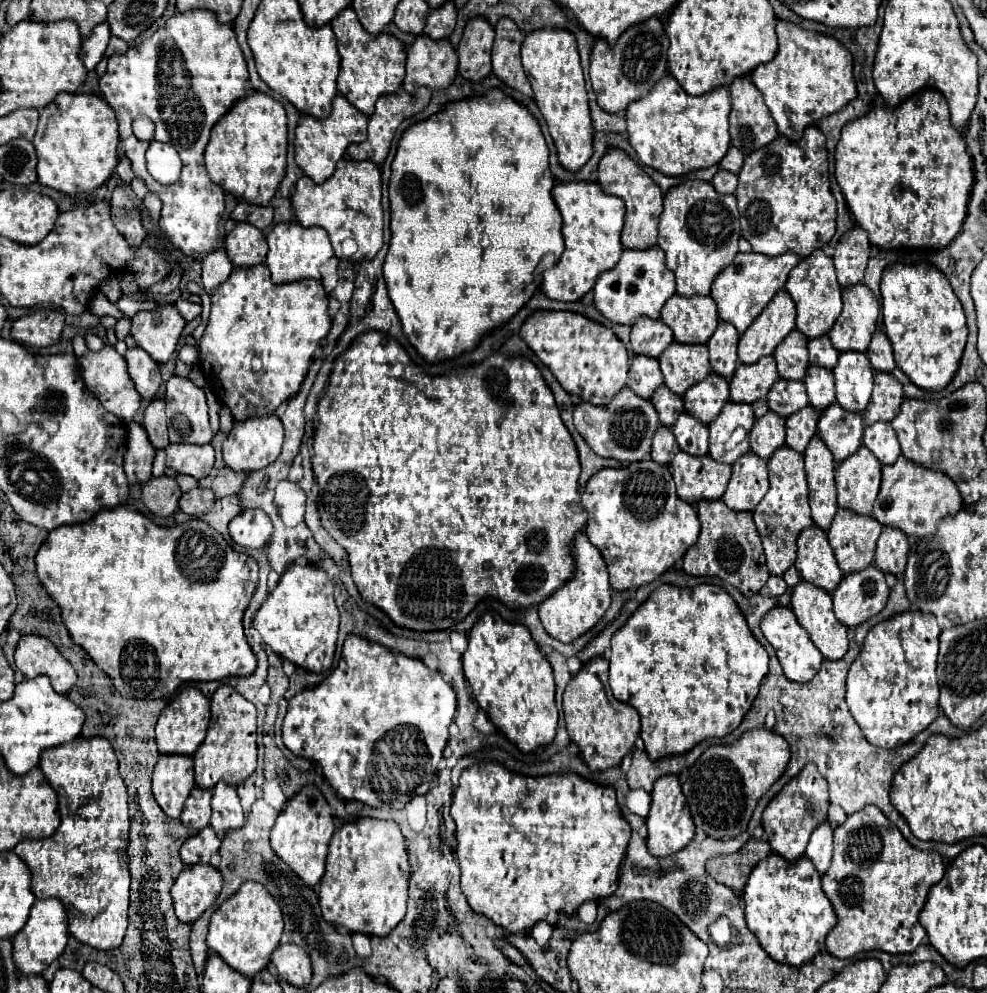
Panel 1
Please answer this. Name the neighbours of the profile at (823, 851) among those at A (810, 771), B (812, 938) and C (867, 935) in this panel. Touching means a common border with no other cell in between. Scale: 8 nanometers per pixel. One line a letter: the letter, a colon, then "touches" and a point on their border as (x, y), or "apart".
A: touches (811, 834)
B: touches (812, 864)
C: touches (831, 853)

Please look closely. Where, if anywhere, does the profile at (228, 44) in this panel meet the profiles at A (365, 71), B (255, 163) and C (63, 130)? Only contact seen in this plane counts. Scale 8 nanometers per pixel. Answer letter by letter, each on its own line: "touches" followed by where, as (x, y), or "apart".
A: apart
B: touches (208, 141)
C: touches (116, 119)

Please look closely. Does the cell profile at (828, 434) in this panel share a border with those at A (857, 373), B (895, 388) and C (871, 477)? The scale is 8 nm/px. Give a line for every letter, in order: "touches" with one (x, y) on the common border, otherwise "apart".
A: touches (846, 409)
B: touches (862, 418)
C: touches (850, 455)

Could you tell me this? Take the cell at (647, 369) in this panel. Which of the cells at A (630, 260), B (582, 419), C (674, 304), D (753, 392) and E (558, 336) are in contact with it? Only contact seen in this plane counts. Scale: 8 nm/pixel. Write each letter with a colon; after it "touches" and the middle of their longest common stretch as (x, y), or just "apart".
A: apart
B: touches (636, 393)
C: apart
D: apart
E: touches (628, 371)

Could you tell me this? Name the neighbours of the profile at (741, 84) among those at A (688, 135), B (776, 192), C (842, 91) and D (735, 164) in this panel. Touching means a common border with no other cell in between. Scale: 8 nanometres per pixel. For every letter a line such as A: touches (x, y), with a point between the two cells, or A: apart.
A: touches (728, 116)
B: touches (762, 146)
C: touches (764, 103)
D: touches (738, 149)

